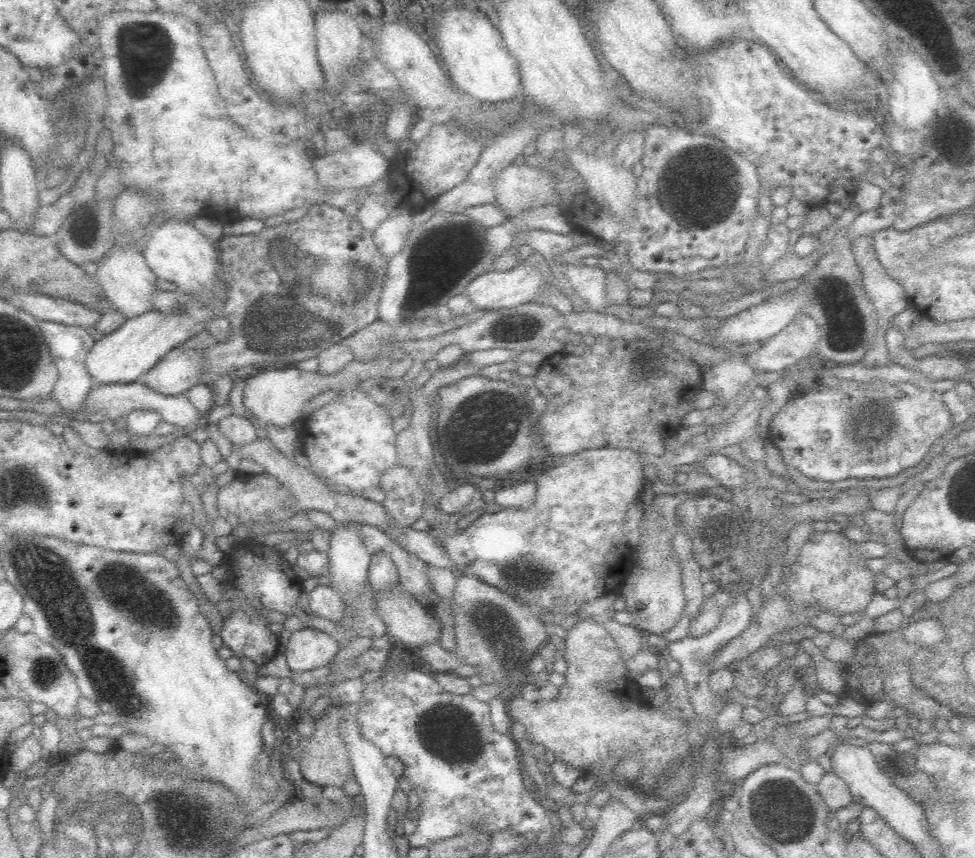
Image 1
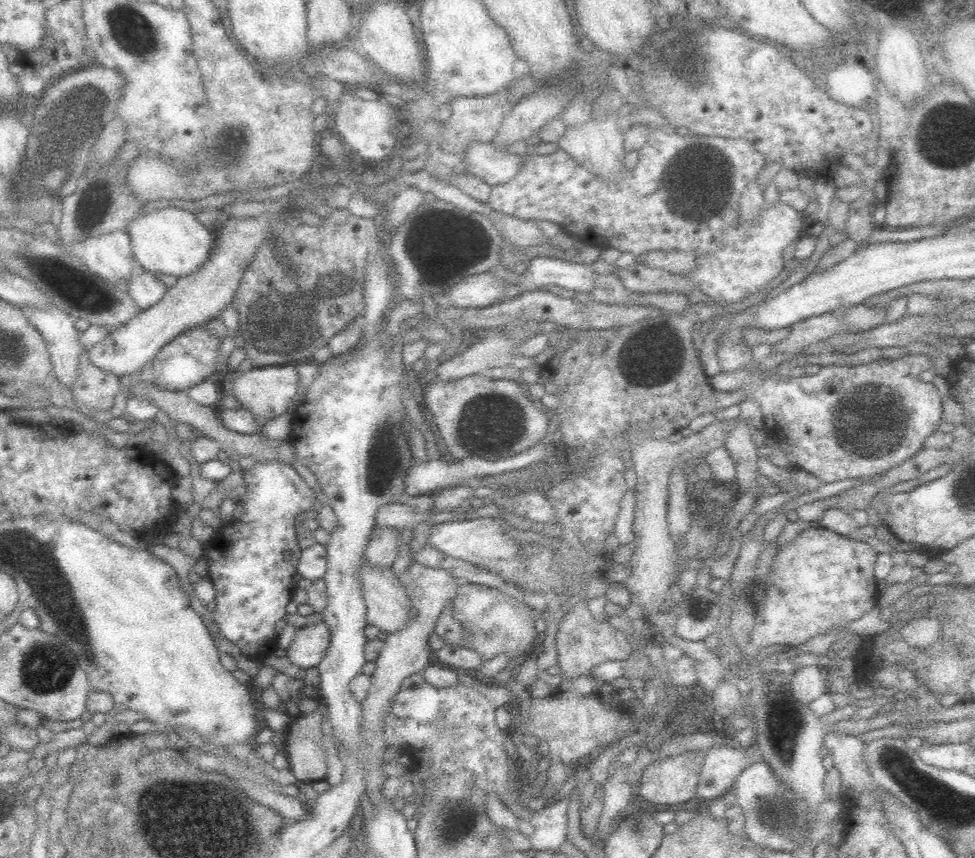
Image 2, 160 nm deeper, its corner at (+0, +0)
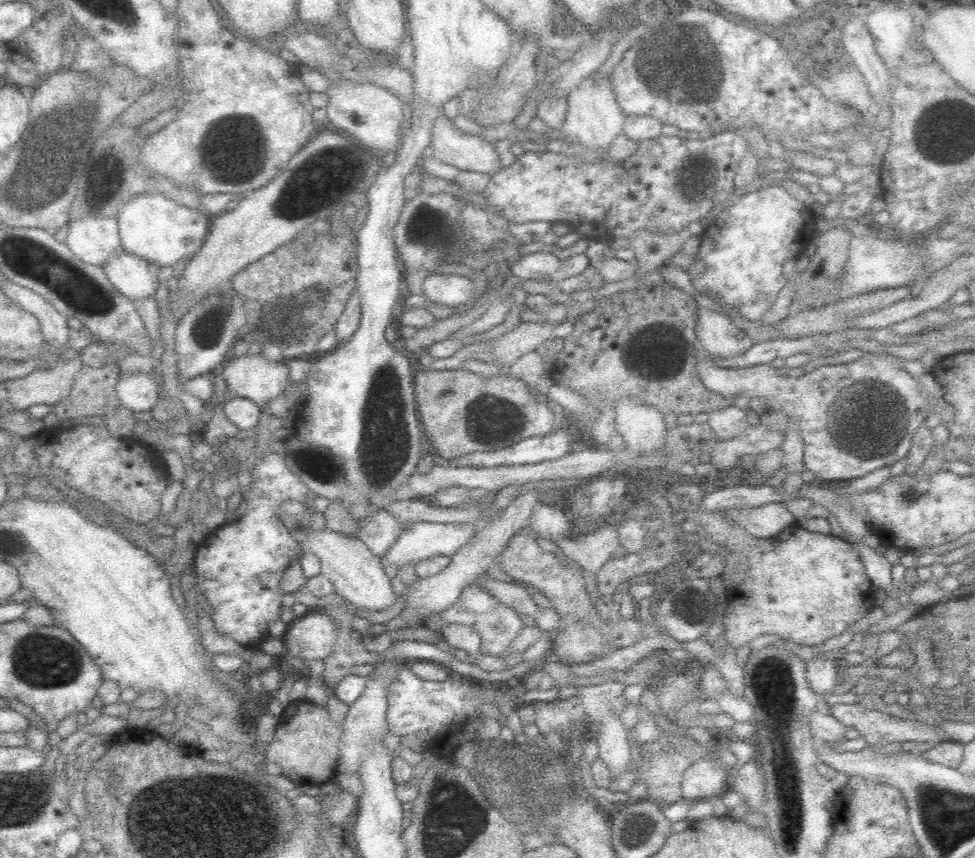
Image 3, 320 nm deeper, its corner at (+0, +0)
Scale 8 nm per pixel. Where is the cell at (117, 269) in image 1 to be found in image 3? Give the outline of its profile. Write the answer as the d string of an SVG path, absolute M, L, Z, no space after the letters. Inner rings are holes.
M84 216L68 224L64 242L75 258L93 266L104 267L122 250L114 218Z

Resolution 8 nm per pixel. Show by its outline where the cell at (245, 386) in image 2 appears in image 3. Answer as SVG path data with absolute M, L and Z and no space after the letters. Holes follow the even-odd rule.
M262 353L236 356L228 364L222 365L218 372L223 376L232 397L250 399L258 407L267 406L274 398L285 392L289 382L289 368L285 360L272 360L262 356Z

